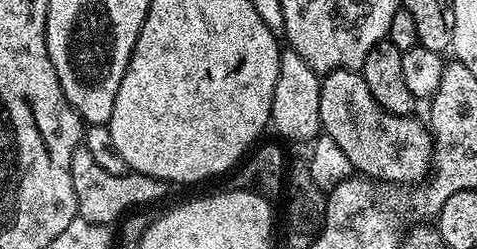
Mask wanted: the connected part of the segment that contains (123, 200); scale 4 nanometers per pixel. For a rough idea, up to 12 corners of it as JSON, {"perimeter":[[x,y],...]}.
{"perimeter":[[84,145],[71,157],[78,216],[108,225],[159,202],[163,179],[107,173]]}

